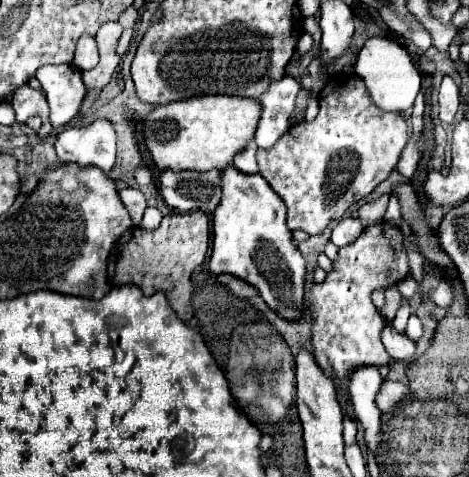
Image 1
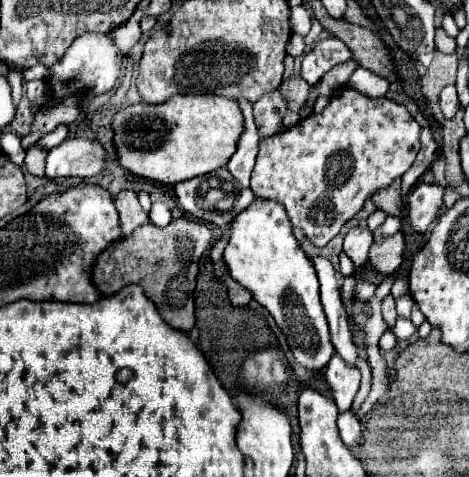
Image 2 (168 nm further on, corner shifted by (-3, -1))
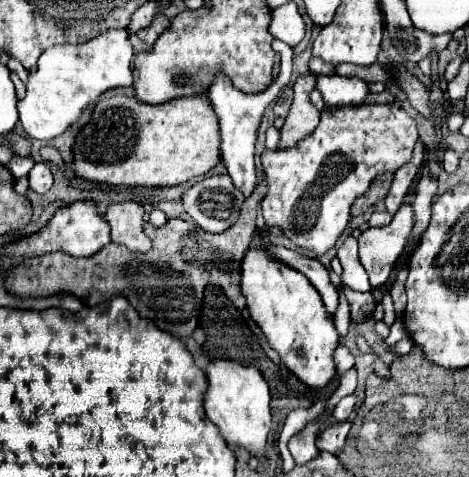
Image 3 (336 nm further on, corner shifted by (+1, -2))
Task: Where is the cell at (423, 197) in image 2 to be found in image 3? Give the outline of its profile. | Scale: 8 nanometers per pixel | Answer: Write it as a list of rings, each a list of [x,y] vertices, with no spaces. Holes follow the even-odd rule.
[[[403,204],[399,212],[393,216],[393,222],[383,228],[367,228],[361,232],[359,240],[359,260],[369,274],[369,282],[373,288],[381,286],[399,254],[407,244],[407,236],[413,228],[413,210],[409,204]]]

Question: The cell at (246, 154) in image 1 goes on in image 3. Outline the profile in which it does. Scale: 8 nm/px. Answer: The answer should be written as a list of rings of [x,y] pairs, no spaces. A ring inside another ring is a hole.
[[[215,74],[215,80],[209,88],[209,100],[211,106],[215,110],[215,114],[219,116],[219,126],[221,126],[221,156],[223,162],[227,164],[229,176],[235,184],[235,188],[239,188],[245,198],[251,196],[255,184],[257,184],[257,168],[255,168],[255,140],[257,140],[257,128],[261,124],[263,112],[267,108],[267,104],[271,102],[273,96],[269,96],[269,92],[259,92],[259,94],[245,94],[241,90],[237,90],[231,80],[225,74]]]

